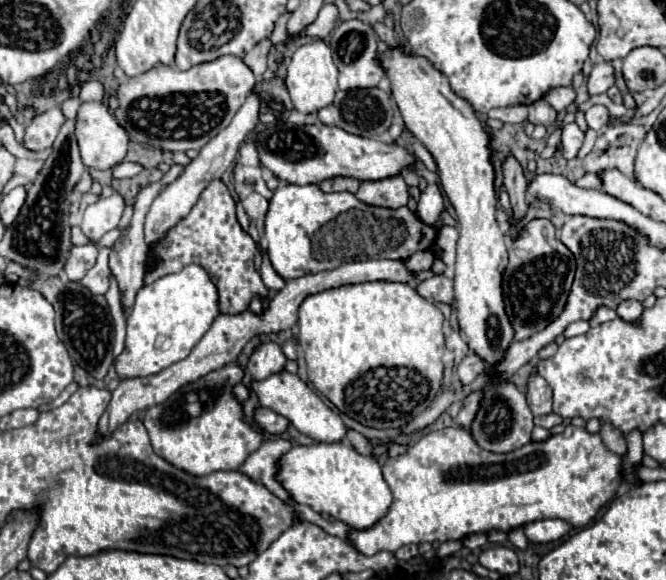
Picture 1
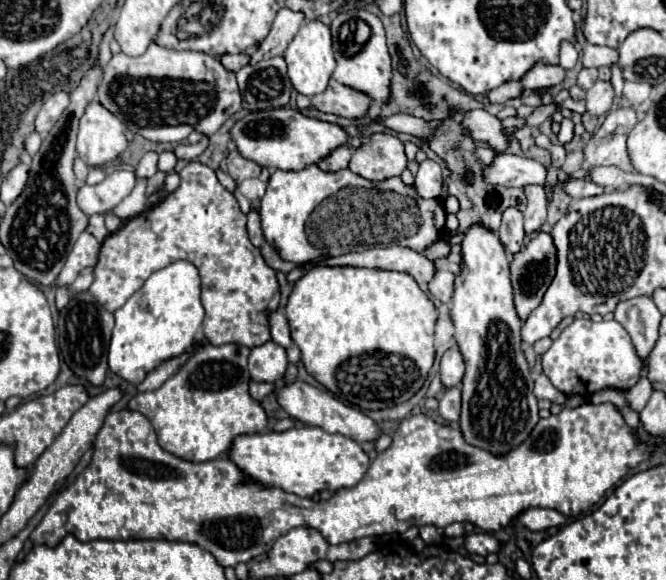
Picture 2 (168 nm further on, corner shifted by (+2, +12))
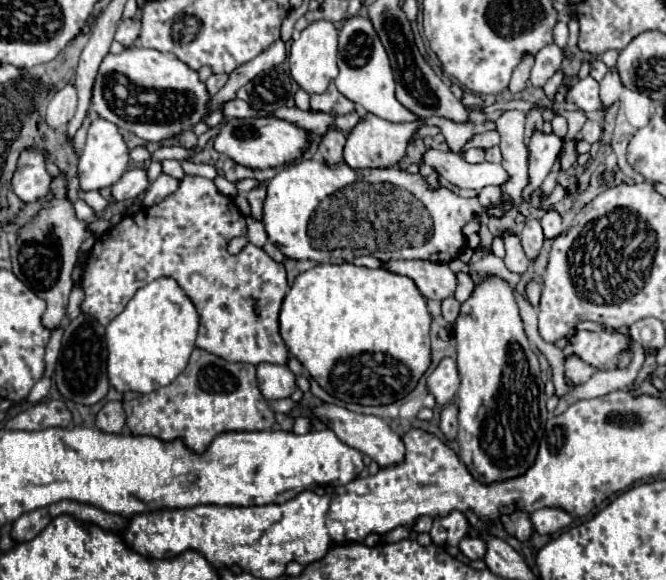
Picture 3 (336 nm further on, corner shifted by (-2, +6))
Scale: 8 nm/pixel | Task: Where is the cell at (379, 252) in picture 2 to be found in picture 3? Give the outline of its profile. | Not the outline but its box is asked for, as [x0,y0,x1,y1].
[382,260,456,300]

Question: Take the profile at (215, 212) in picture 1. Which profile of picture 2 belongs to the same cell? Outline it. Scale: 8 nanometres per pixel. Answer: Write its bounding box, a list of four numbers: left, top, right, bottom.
[90,162,280,348]

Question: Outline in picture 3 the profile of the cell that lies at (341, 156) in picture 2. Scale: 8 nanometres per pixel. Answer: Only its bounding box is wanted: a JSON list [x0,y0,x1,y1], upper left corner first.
[320,128,346,166]

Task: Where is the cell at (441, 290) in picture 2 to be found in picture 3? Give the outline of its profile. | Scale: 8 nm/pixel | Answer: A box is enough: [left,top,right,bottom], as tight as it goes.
[442,296,460,322]

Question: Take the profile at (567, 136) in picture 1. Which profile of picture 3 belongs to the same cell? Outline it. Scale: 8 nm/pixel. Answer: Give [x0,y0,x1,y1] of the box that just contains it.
[540,210,562,238]

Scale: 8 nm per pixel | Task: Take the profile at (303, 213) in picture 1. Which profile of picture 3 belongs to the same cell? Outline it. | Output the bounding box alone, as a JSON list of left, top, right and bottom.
[264,160,508,262]

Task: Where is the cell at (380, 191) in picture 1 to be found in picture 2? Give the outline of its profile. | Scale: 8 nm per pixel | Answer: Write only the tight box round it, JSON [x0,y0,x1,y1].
[348,132,406,180]

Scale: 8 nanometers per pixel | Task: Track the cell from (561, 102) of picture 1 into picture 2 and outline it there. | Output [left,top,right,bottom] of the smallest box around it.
[522,62,566,90]

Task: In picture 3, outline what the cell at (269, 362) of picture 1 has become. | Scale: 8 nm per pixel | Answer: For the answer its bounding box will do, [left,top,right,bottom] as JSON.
[256,362,296,400]

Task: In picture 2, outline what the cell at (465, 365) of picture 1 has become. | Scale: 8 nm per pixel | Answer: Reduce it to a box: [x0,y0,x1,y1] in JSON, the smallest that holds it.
[440,348,464,388]

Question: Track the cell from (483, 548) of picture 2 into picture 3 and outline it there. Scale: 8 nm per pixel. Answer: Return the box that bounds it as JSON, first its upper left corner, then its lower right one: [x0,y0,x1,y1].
[458,536,486,560]

